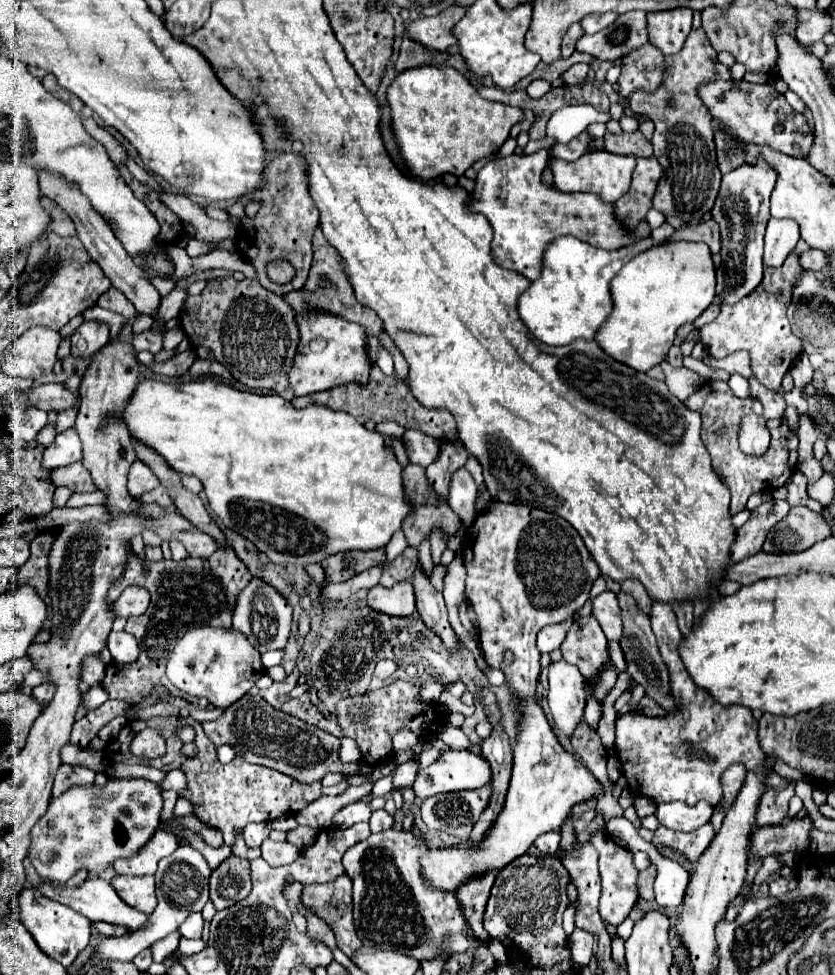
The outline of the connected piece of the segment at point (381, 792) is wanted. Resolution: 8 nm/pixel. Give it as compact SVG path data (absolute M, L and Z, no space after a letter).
M385 776L380 778L372 788L373 796L385 796L393 788L392 776Z

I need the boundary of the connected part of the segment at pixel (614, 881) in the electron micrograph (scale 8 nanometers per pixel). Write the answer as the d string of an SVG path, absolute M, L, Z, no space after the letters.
M594 831L588 839L594 849L598 851L600 855L600 877L602 877L602 897L600 897L600 915L604 919L604 923L610 923L610 925L618 925L622 923L628 913L632 911L634 903L640 899L640 893L636 893L636 877L638 877L638 869L634 867L634 861L632 861L632 851L620 847L610 835L606 835L604 831Z

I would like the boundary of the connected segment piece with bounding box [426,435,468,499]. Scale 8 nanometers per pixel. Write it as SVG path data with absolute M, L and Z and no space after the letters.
M456 435L456 441L446 441L442 439L440 441L440 457L426 467L426 475L428 475L428 481L432 485L432 489L442 497L442 499L448 499L448 485L450 485L450 477L456 469L460 469L468 459L468 453L462 445L462 441L458 441L458 435Z

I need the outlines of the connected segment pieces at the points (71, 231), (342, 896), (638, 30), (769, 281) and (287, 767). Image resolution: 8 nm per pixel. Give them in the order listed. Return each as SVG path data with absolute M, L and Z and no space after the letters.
M42 197L42 207L48 209L48 213L52 213L54 217L54 223L52 223L52 231L56 235L64 235L64 237L74 237L76 235L76 225L72 225L72 219L68 217L68 213L64 213L56 201L48 199L48 197Z
M348 875L334 883L306 885L302 891L302 903L314 907L318 917L330 925L342 953L352 957L352 953L362 947L352 923L352 881Z
M630 11L620 15L614 25L594 33L584 35L576 49L584 53L592 53L598 59L604 61L616 61L636 49L640 49L644 43L648 43L648 13L644 11Z
M791 253L790 257L778 269L764 267L762 283L740 303L724 305L714 323L708 323L700 329L700 339L714 359L724 359L734 351L748 351L752 357L754 375L760 377L760 383L766 389L776 391L782 383L782 377L792 367L794 359L802 353L802 341L790 331L786 309L792 303L794 282L801 274L799 257Z
M260 695L242 697L240 701L236 701L236 705L230 705L220 719L208 721L202 727L216 747L232 745L240 757L246 757L246 761L264 765L270 769L278 769L280 773L286 773L300 783L318 781L328 771L340 771L344 775L358 775L358 763L344 765L338 759L338 753L336 753L336 749L340 747L338 737L302 719L296 719L292 715L286 715L274 709Z

